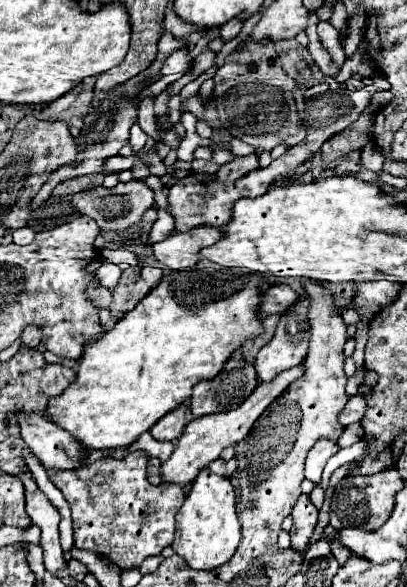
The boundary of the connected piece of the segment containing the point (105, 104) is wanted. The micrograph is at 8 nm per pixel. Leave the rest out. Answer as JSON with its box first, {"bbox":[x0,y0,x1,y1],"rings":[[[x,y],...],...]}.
{"bbox":[48,32,188,186],"rings":[[[164,32],[162,34],[162,38],[160,38],[160,42],[158,42],[158,58],[156,58],[156,62],[152,62],[150,64],[150,68],[146,68],[144,72],[140,72],[138,76],[132,76],[128,82],[124,82],[124,84],[120,84],[118,88],[112,88],[110,92],[106,92],[106,94],[102,94],[94,104],[92,104],[92,110],[86,114],[86,118],[84,118],[84,128],[82,128],[82,132],[80,132],[80,136],[78,136],[78,148],[80,148],[80,152],[78,152],[78,160],[72,164],[72,166],[68,166],[68,168],[58,168],[56,172],[52,172],[50,174],[50,178],[48,178],[48,184],[50,186],[56,186],[58,182],[64,182],[64,180],[70,180],[70,178],[78,178],[78,176],[86,176],[86,174],[98,174],[98,172],[102,172],[104,168],[104,162],[108,160],[108,158],[112,158],[112,156],[116,156],[118,154],[118,150],[128,142],[128,138],[130,138],[130,128],[136,124],[136,118],[138,118],[138,94],[144,90],[144,88],[148,88],[152,82],[156,82],[156,80],[160,80],[162,78],[162,64],[164,64],[164,60],[170,56],[170,52],[176,52],[178,48],[186,48],[188,46],[188,42],[184,42],[184,40],[178,40],[176,36],[172,36],[170,32]]]}

